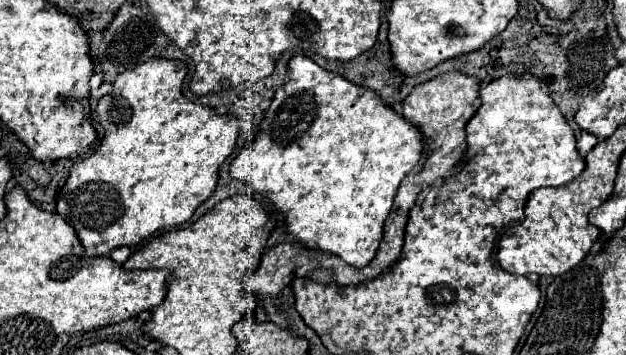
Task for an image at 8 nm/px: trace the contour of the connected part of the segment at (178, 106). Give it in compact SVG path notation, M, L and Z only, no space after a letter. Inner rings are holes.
M155 58L155 60L147 60L139 66L135 66L133 70L127 70L123 74L119 74L113 82L113 90L111 94L105 94L103 98L99 98L99 104L97 104L97 120L103 128L103 138L101 138L101 146L99 150L89 156L87 160L81 160L79 164L73 164L71 166L71 172L69 172L69 178L65 182L65 186L61 188L61 194L57 198L57 214L63 216L73 228L75 228L75 234L79 236L79 242L81 246L85 248L85 254L87 256L105 256L109 254L111 250L119 248L119 246L137 246L141 244L145 238L149 238L151 234L159 232L159 230L165 230L165 228L171 228L171 226L179 226L183 222L187 222L195 208L205 202L211 192L215 190L215 184L217 184L217 174L219 174L219 166L223 164L223 160L233 152L235 148L235 138L237 138L237 130L239 130L239 124L233 116L219 116L213 108L205 108L201 104L193 104L189 102L183 94L181 94L181 84L183 84L183 78L187 74L187 66L185 62L181 60L165 60L165 58Z

